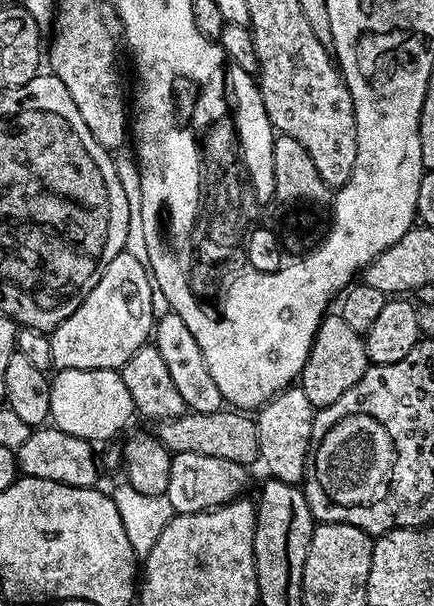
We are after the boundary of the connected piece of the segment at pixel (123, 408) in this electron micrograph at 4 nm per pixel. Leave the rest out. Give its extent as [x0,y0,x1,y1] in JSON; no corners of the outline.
[50,368,136,442]

